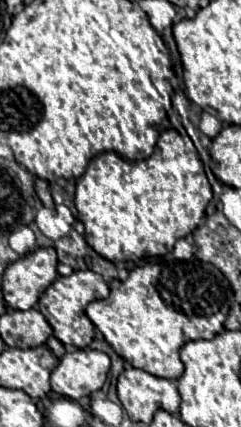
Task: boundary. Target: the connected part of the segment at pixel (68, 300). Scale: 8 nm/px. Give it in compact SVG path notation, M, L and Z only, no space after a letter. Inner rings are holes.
M78 270L72 276L60 276L38 300L38 310L44 314L48 324L54 330L54 336L66 346L66 348L86 348L94 340L94 324L86 316L86 306L94 300L106 298L110 294L108 284L104 278L92 270Z

